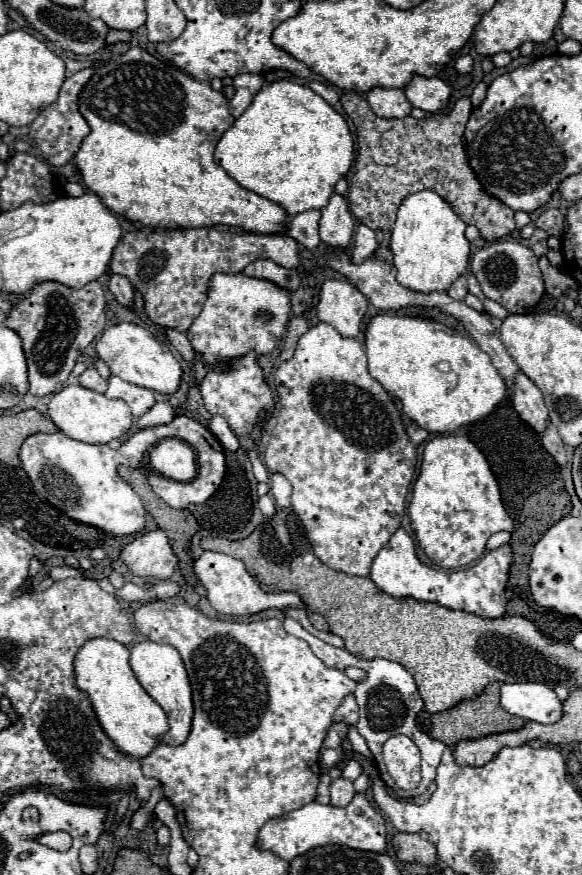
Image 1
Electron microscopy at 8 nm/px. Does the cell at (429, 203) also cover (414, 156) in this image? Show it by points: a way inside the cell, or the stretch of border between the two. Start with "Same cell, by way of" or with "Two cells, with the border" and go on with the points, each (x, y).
Two cells, with the border (401, 205), (403, 200), (407, 196), (411, 196), (411, 194), (416, 194), (423, 190), (432, 190), (451, 205), (455, 214)

